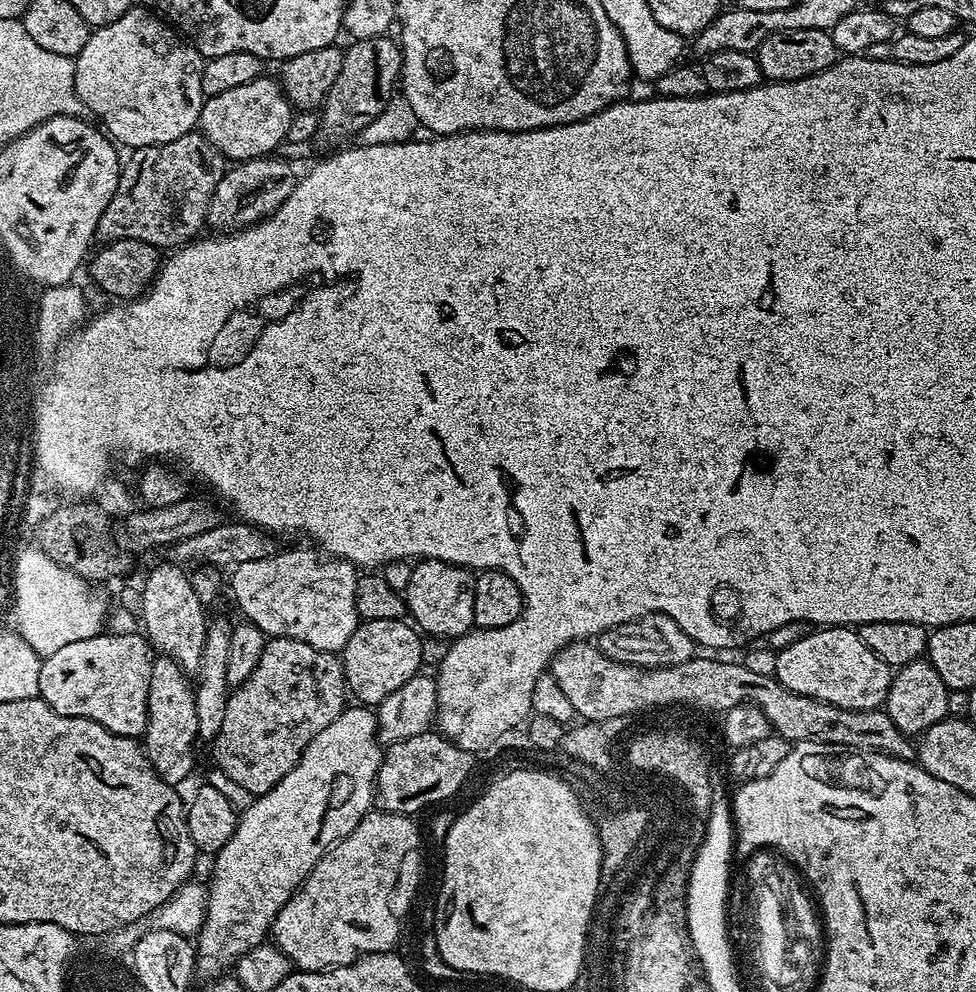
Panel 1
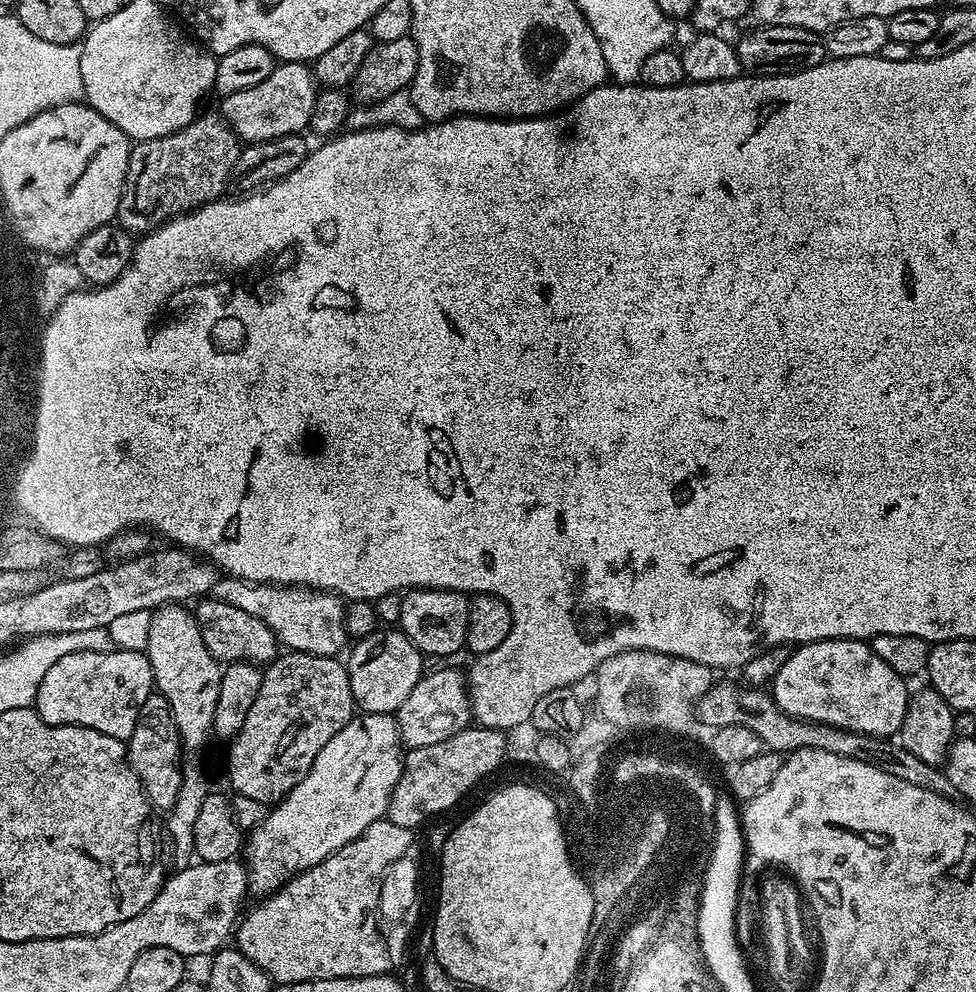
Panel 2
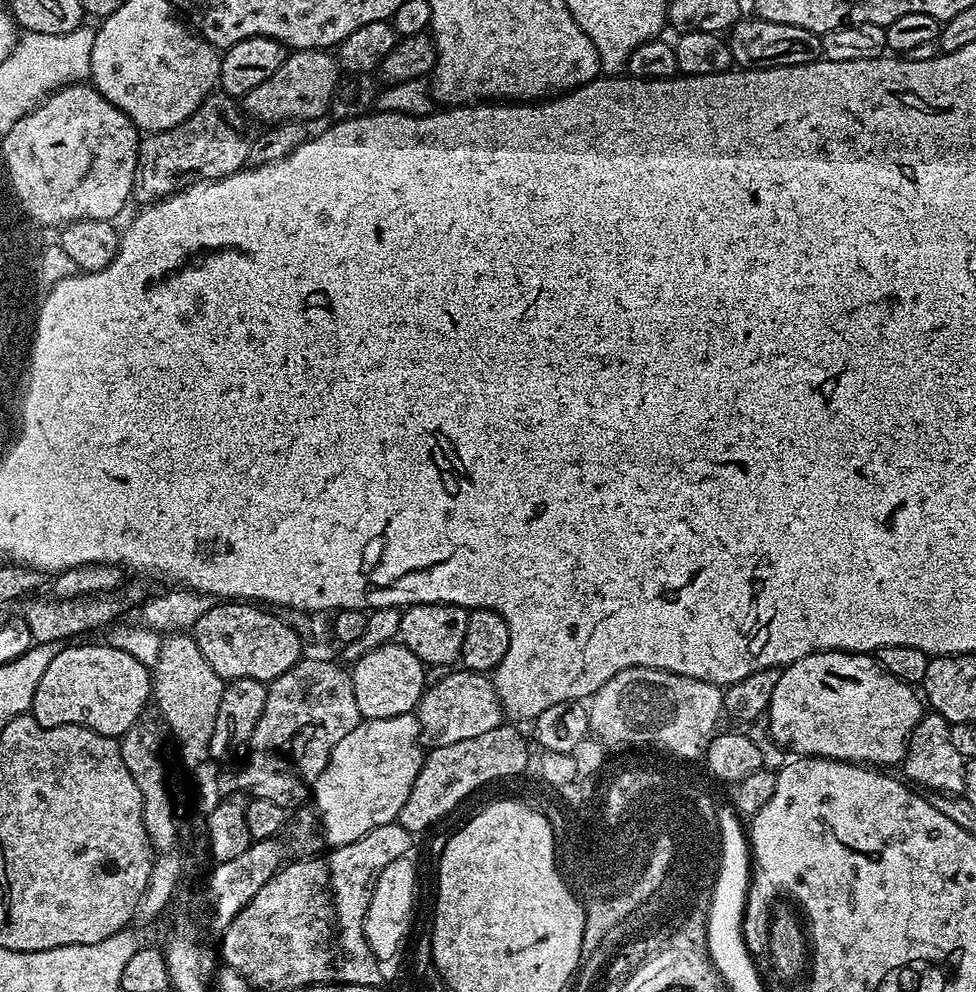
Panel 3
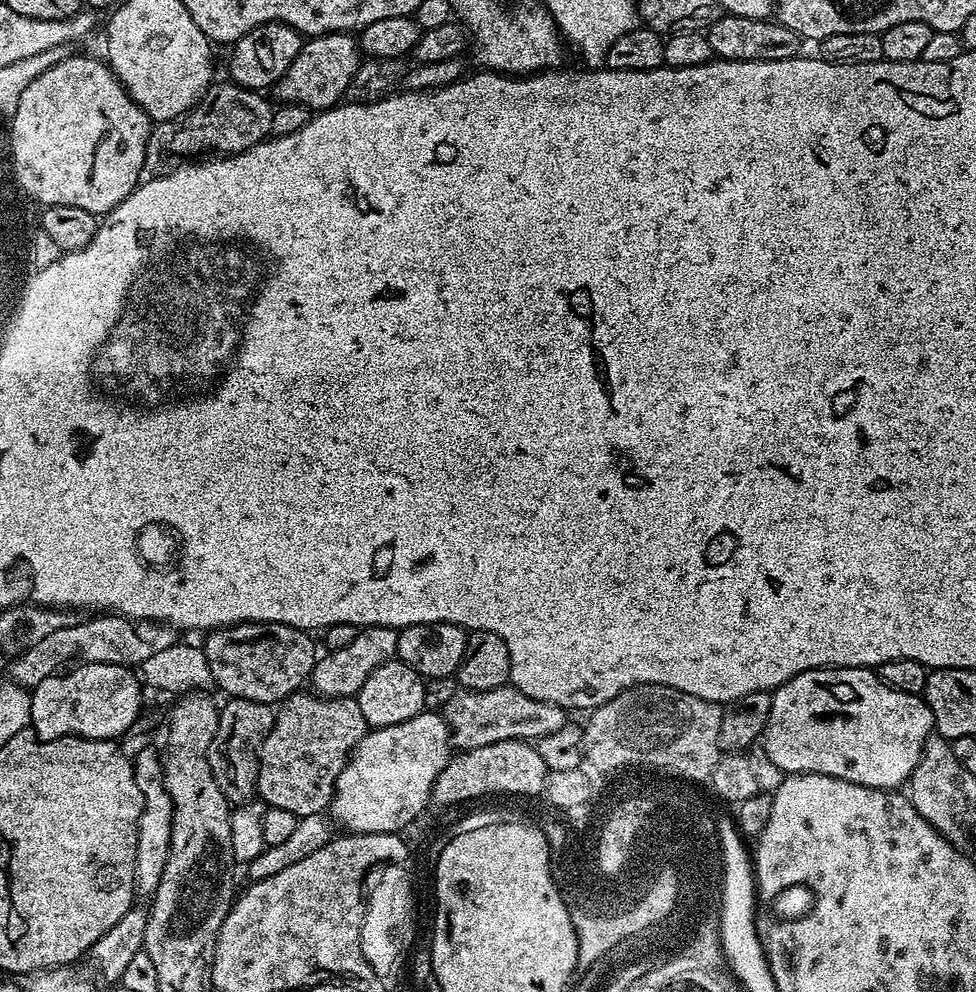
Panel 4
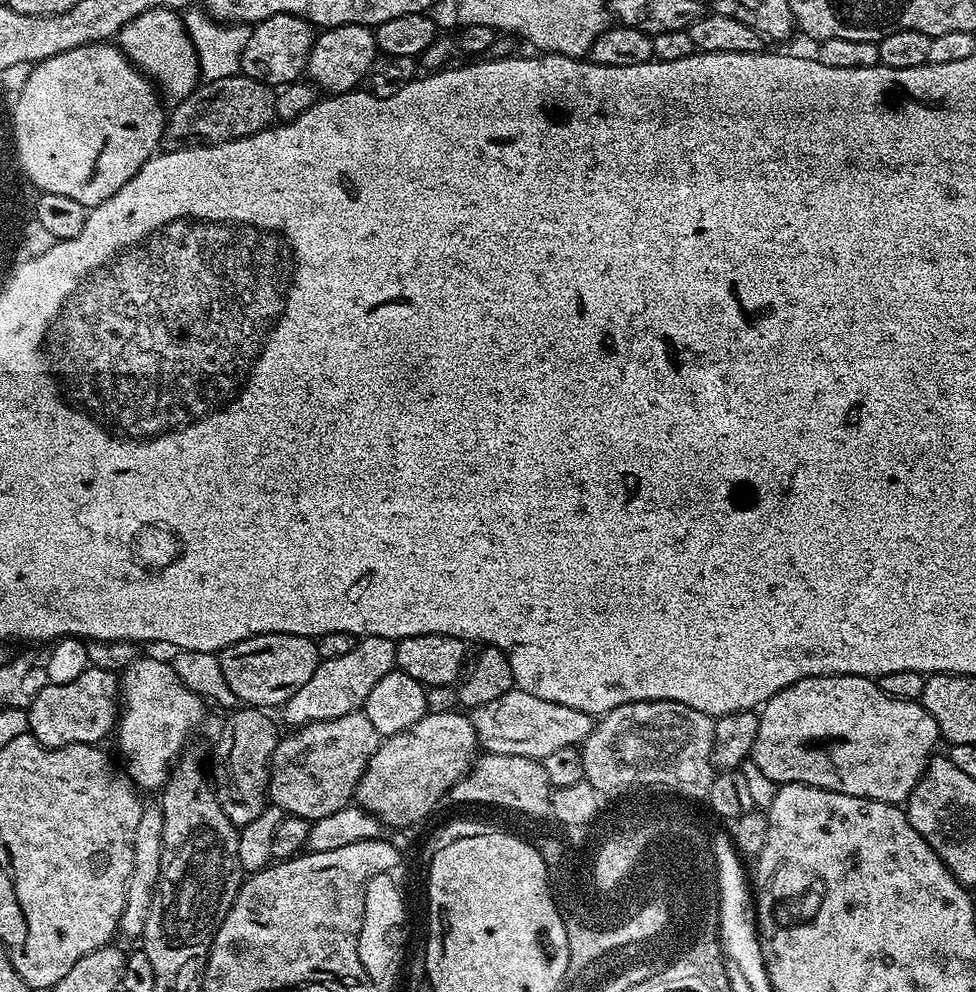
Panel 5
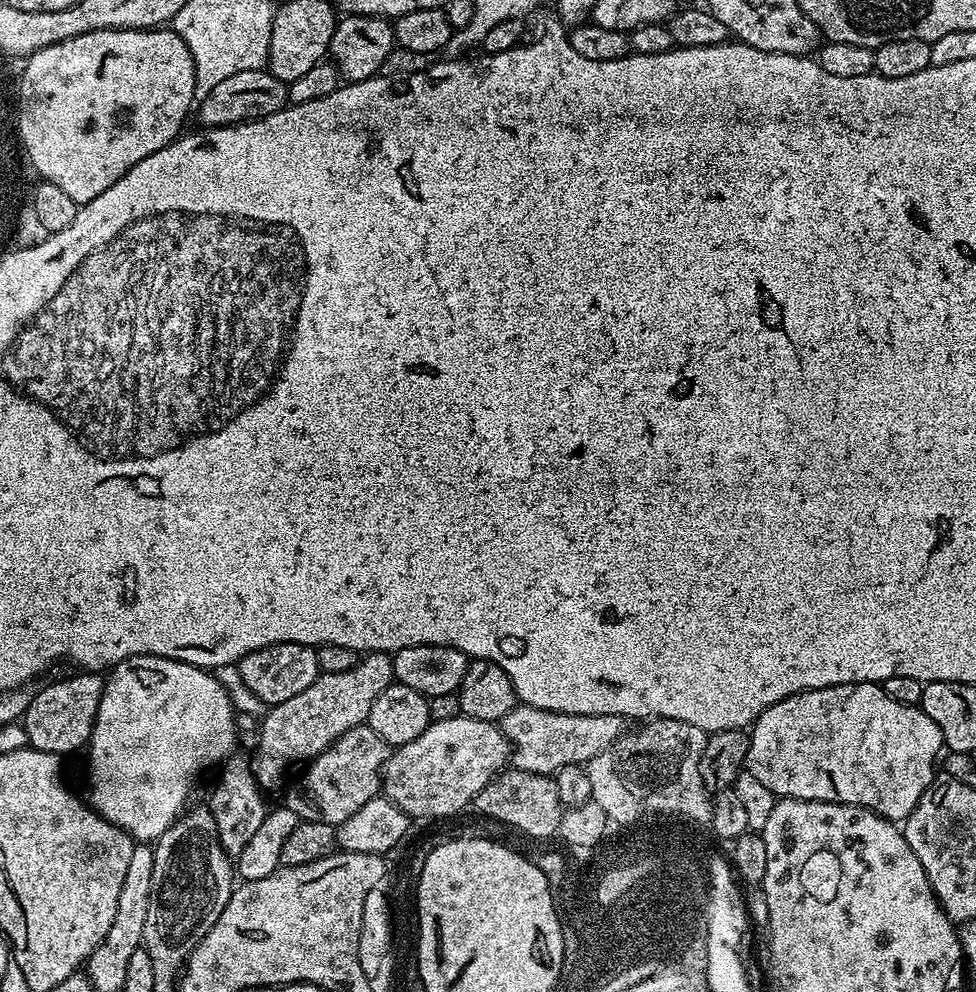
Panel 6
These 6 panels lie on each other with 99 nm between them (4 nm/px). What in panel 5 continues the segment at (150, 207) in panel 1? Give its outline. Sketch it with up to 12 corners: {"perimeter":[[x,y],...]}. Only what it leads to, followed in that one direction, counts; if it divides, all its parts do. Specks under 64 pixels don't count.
{"perimeter":[[243,74],[201,83],[167,113],[176,146],[273,127],[273,85]]}

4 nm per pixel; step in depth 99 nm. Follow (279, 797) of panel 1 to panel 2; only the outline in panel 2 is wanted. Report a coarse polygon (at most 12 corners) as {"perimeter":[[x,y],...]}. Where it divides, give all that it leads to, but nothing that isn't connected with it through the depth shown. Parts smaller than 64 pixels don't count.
{"perimeter":[[353,715],[246,840],[271,896],[385,819],[395,715]]}

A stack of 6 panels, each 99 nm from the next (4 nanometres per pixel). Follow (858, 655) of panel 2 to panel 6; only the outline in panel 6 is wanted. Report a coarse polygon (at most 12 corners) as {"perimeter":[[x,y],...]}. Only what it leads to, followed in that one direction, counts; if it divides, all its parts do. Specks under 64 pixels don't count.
{"perimeter":[[880,684],[799,692],[751,725],[777,798],[903,822],[942,730]]}

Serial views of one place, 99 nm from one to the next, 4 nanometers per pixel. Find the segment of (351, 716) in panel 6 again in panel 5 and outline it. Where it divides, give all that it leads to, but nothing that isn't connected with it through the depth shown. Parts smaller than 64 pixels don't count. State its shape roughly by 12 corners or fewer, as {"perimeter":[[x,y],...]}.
{"perimeter":[[361,637],[284,704],[297,728],[359,711],[396,668],[396,641]]}

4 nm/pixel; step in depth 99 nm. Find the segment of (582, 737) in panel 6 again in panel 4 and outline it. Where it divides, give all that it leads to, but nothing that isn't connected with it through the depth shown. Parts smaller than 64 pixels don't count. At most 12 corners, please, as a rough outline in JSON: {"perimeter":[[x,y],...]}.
{"perimeter":[[511,686],[442,709],[460,750],[539,742],[565,709]]}

